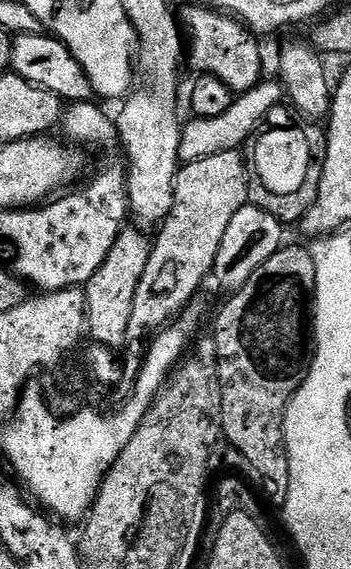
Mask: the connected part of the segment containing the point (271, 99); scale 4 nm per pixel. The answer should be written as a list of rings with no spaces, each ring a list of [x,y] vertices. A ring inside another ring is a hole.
[[[262,80],[253,90],[233,97],[230,109],[222,112],[222,116],[193,117],[192,122],[185,121],[180,131],[181,163],[206,160],[206,156],[214,156],[218,152],[227,150],[240,150],[243,142],[247,143],[255,135],[258,127],[267,119],[268,113],[275,106],[281,105],[285,98],[286,93],[279,81]]]

